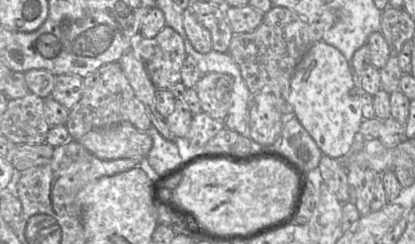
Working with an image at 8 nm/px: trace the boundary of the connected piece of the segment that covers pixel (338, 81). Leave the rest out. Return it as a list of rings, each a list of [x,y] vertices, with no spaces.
[[[323,41],[312,43],[293,72],[289,102],[293,113],[323,155],[344,160],[358,145],[359,129],[364,120],[360,98],[352,67],[344,55]]]

